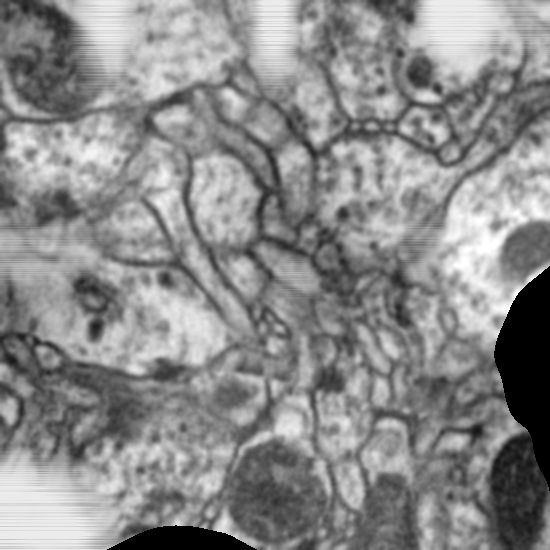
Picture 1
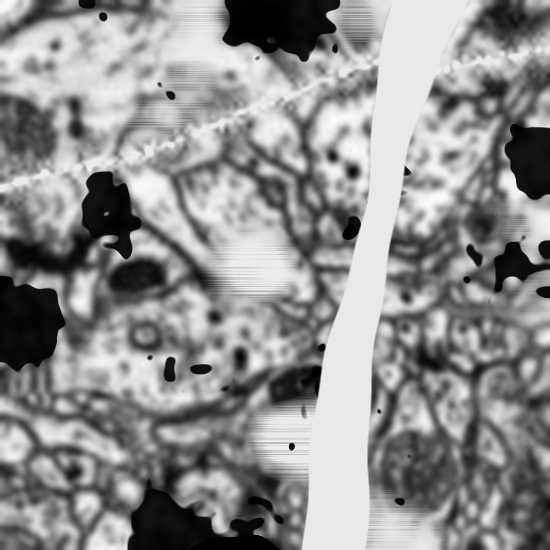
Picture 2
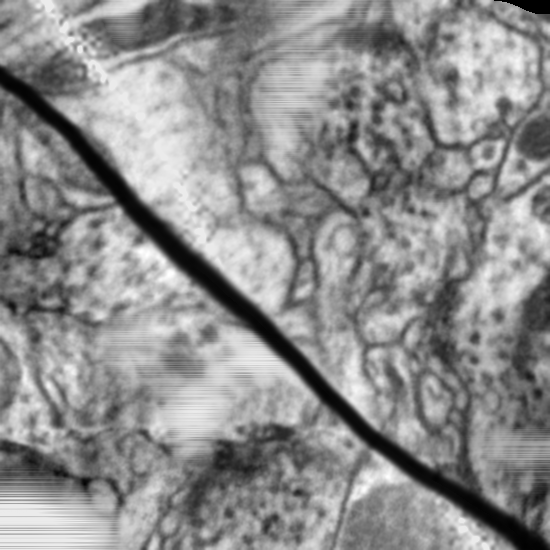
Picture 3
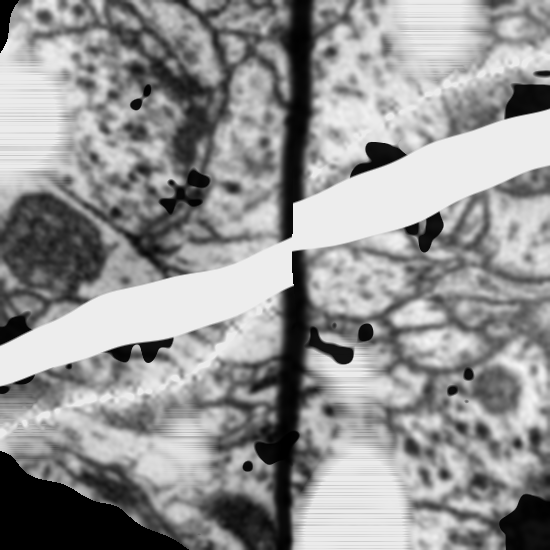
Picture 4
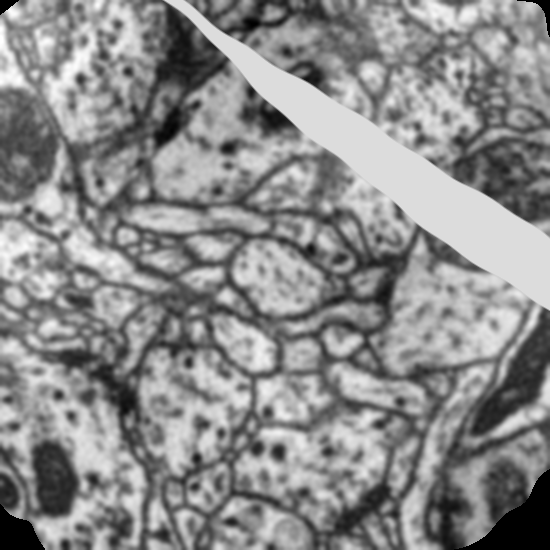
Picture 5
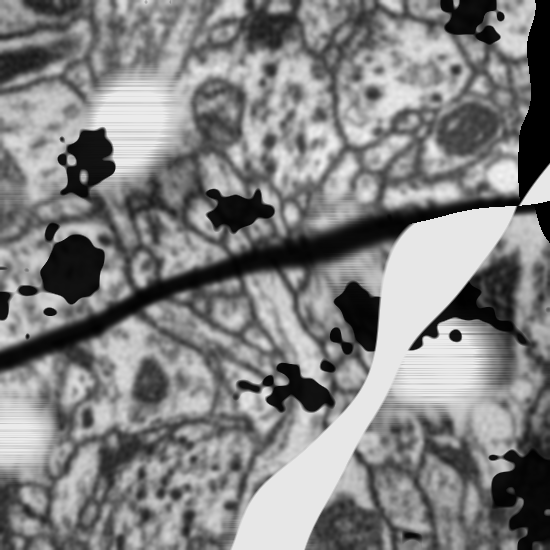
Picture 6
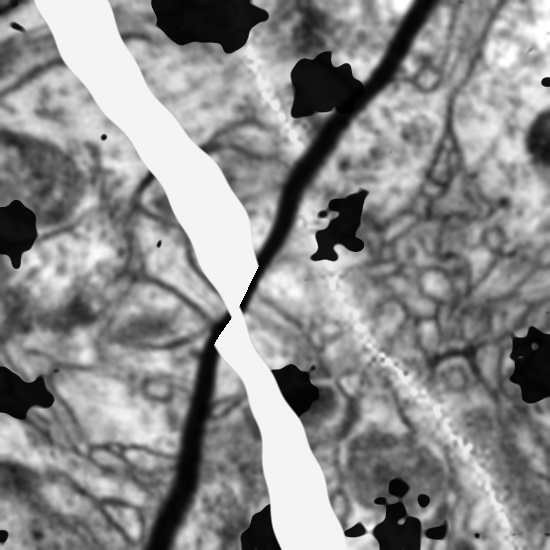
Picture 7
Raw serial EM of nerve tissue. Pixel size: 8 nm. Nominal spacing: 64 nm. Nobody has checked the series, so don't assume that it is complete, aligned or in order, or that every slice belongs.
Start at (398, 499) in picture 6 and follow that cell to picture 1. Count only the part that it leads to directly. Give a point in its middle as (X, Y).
(352, 487)

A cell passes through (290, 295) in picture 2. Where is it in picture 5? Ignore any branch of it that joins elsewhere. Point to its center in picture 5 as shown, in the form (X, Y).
(209, 249)

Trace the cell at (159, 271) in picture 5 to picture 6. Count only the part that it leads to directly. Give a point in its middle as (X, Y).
(237, 314)

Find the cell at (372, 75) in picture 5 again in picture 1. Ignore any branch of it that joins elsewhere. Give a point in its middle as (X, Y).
(48, 239)

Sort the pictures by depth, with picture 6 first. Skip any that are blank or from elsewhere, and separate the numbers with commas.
6, 4, 3, 5, 1, 7, 2

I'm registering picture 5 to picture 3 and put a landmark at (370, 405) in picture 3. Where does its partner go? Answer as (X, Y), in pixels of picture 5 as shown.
(96, 274)

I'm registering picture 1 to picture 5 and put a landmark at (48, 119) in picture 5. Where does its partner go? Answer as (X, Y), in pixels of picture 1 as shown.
(232, 474)

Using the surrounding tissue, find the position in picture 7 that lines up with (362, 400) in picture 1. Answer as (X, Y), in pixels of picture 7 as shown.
(415, 353)

